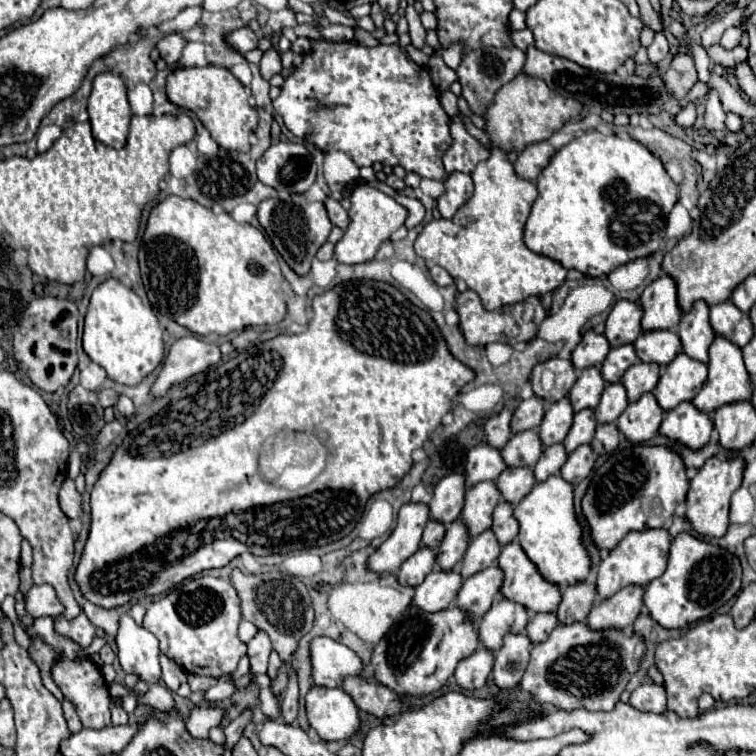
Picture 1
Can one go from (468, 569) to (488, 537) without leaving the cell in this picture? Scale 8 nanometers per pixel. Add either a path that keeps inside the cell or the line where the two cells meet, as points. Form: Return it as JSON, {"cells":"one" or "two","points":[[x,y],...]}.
{"cells":"one","points":[[478,553]]}

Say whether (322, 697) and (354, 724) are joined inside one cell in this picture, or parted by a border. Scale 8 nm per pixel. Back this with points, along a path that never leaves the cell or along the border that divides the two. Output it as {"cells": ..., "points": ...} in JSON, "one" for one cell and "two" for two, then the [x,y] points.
{"cells":"one","points":[[342,703]]}

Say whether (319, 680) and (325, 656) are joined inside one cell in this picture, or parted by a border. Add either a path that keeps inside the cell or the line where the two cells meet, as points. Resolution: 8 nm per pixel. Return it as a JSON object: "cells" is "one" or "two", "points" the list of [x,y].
{"cells":"one","points":[[324,668]]}

